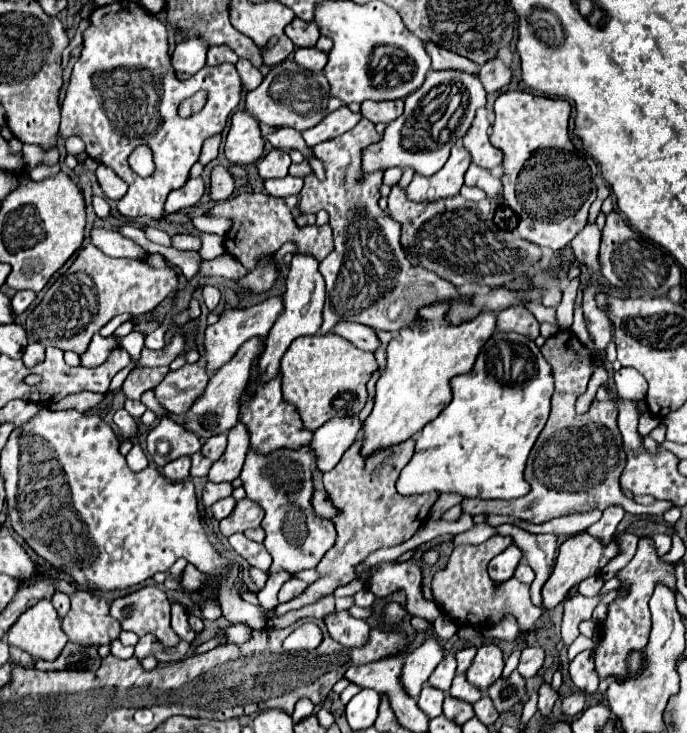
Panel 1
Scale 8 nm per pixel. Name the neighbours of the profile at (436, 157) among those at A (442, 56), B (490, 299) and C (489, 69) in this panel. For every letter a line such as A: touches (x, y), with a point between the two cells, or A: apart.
A: touches (455, 70)
B: touches (362, 155)
C: touches (482, 84)

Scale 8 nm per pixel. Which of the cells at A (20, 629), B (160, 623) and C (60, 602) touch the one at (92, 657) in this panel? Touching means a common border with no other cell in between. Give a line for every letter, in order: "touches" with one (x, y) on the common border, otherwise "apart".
A: touches (55, 658)
B: apart
C: apart

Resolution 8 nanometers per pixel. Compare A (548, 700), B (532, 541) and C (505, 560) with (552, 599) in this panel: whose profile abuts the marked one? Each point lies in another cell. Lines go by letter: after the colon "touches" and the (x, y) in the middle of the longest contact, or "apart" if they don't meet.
A: apart
B: touches (549, 577)
C: apart

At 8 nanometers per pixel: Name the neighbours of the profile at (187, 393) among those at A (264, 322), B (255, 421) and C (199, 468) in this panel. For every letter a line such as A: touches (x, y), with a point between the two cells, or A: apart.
A: touches (204, 367)
B: apart
C: apart

